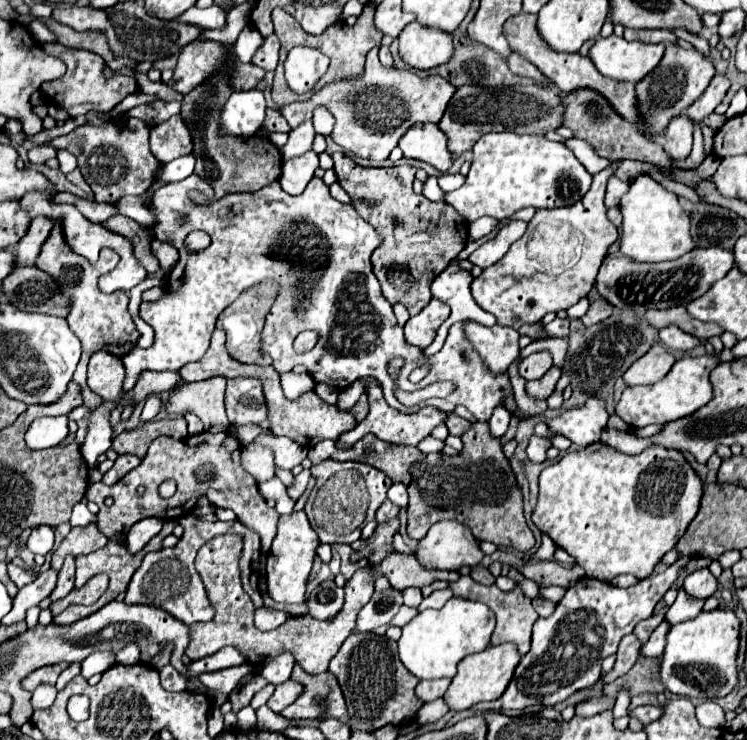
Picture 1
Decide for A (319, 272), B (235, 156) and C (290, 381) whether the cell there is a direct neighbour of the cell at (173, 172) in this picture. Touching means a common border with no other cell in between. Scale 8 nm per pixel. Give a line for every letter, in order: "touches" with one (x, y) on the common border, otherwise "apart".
A: touches (180, 179)
B: touches (195, 161)
C: apart

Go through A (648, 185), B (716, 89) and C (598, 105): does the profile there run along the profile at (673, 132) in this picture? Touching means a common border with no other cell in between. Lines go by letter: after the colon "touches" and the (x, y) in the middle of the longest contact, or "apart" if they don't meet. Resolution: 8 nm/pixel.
A: apart
B: touches (688, 117)
C: touches (666, 152)

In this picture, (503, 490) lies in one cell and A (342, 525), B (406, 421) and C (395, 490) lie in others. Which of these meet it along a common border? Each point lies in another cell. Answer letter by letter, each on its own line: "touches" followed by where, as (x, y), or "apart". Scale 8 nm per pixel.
A: touches (357, 461)
B: touches (375, 437)
C: touches (406, 490)

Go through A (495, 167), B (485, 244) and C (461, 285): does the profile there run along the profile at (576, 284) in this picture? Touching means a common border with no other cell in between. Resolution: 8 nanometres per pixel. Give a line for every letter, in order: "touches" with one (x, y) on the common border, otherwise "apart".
A: touches (572, 203)
B: touches (507, 250)
C: touches (479, 305)

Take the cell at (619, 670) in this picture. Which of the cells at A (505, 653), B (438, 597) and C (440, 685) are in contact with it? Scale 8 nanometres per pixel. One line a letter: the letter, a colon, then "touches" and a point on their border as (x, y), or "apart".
A: apart
B: apart
C: apart

